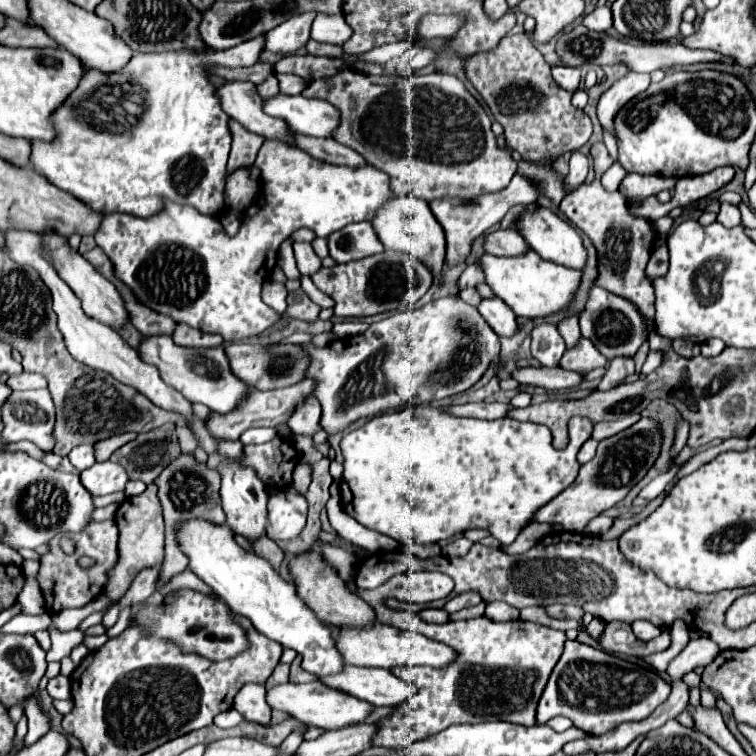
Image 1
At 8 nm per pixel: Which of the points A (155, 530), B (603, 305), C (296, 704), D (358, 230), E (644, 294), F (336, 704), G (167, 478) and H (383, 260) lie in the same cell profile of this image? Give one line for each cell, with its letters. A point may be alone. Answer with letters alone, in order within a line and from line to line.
A
B
C F
D
E
G
H

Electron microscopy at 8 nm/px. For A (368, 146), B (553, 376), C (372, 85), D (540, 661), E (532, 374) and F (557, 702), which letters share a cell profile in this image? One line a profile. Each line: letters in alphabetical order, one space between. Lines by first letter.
A C
B E
D
F

